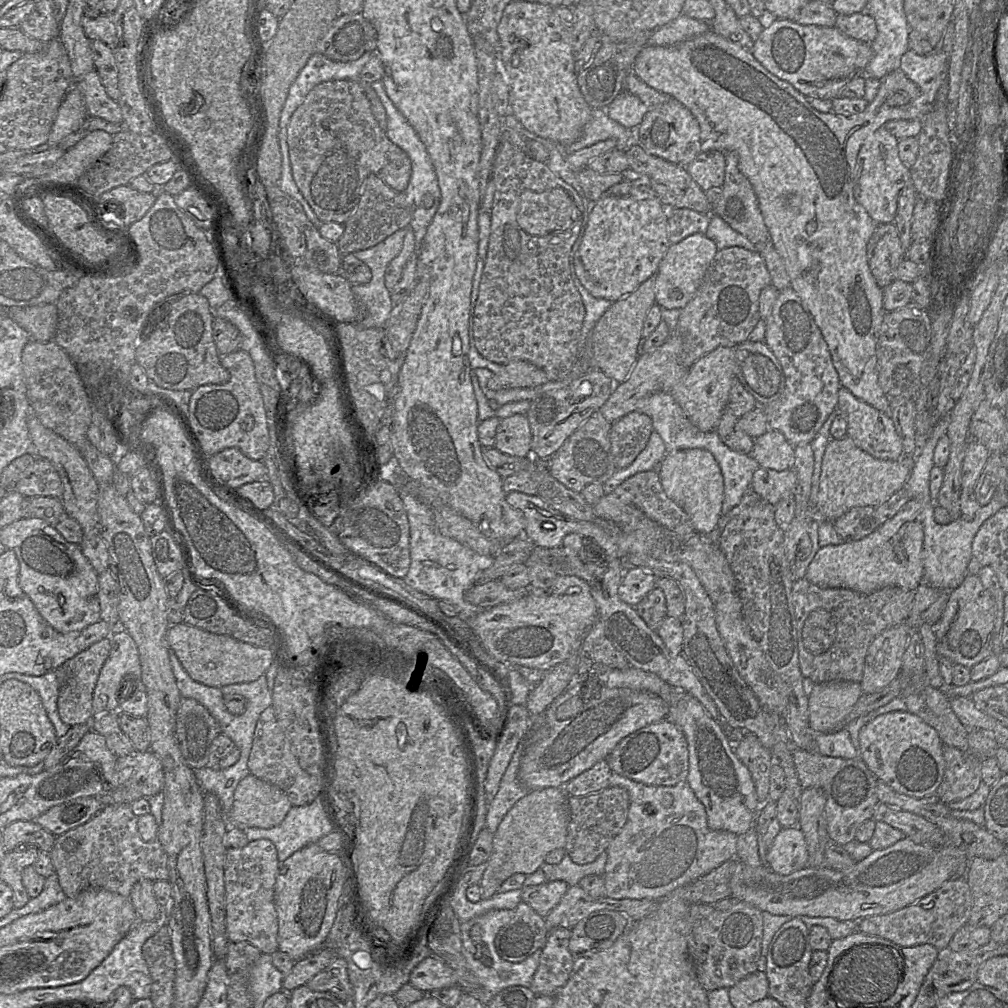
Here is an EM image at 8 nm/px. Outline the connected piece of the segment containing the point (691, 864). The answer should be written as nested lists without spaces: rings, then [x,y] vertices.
[[[611,772],[608,786],[622,787],[629,794],[625,825],[606,851],[591,863],[576,864],[567,853],[558,864],[544,862],[540,869],[547,881],[562,880],[574,886],[583,877],[597,874],[605,879],[606,897],[661,900],[676,888],[686,886],[724,862],[735,859],[738,836],[708,827],[705,807],[686,781],[675,786],[648,786]]]

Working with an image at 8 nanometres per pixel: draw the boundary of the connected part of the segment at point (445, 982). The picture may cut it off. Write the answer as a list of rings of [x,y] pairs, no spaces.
[[[429,956],[410,972],[408,984],[429,993],[435,989],[456,986],[456,975],[444,961],[435,956]]]

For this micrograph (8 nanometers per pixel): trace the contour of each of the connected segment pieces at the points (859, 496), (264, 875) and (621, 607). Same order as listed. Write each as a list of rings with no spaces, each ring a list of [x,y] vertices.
[[[848,436],[831,439],[822,460],[819,492],[814,506],[815,519],[834,522],[854,507],[877,507],[905,487],[914,463],[915,456],[901,455],[895,461],[877,459],[858,448]]]
[[[257,839],[240,848],[226,849],[225,921],[229,942],[246,941],[264,954],[272,954],[278,950],[278,918],[274,902],[274,886],[279,863],[276,847],[268,839]]]
[[[571,533],[564,537],[562,546],[572,552],[572,574],[585,580],[590,586],[591,594],[598,608],[598,619],[604,623],[605,637],[612,642],[614,647],[623,655],[630,667],[653,673],[673,687],[683,690],[696,698],[708,714],[724,727],[724,731],[731,741],[732,728],[723,725],[717,707],[706,693],[701,682],[692,672],[687,662],[681,655],[671,655],[658,634],[652,631],[638,615],[635,607],[623,602],[618,595],[620,582],[625,575],[625,569],[620,559],[608,557],[605,550],[596,545],[588,537],[578,533]]]

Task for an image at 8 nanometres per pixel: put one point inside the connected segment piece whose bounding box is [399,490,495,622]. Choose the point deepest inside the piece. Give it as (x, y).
(441, 567)

